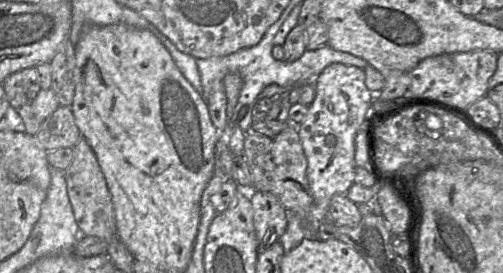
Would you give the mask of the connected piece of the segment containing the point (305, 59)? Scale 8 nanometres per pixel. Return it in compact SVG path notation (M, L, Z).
M324 45L315 50L306 50L300 57L298 64L305 64L301 69L301 79L296 86L303 86L306 83L313 83L320 73L332 63L357 66L364 69L368 63L355 55L342 52Z

